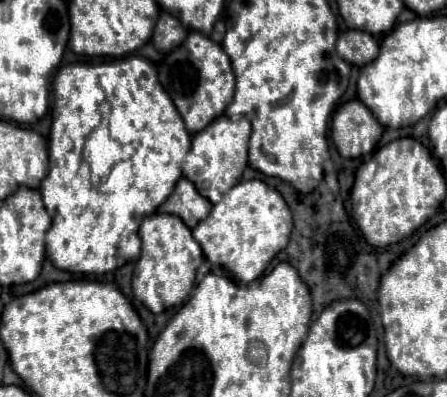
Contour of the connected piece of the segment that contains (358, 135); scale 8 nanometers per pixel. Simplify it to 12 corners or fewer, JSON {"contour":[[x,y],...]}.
{"contour":[[359,100],[341,104],[331,138],[343,158],[375,150],[383,126]]}

